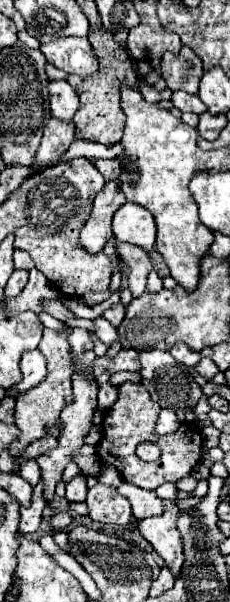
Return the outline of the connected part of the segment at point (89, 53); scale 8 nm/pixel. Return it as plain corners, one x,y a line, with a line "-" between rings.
59,38
49,44
41,44
41,52
55,68
77,74
81,78
97,70
97,58
87,38

